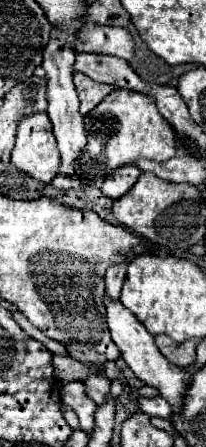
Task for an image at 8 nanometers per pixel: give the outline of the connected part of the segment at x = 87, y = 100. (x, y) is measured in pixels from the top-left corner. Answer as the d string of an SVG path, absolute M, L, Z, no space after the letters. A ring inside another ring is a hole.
M74 73L74 83L76 83L76 89L78 89L80 113L82 115L86 115L88 111L92 111L110 91L114 91L112 85L96 83L90 77L86 77L84 73Z

